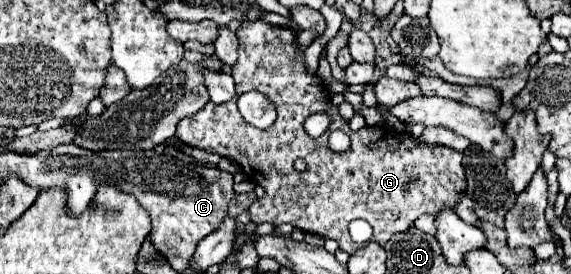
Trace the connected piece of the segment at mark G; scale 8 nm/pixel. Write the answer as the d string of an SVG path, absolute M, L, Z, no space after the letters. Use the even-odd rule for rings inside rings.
M258 19L258 21L244 21L238 27L236 35L240 41L238 61L232 67L232 77L236 81L236 93L240 95L246 91L260 91L262 95L266 95L274 103L276 113L278 113L274 125L268 129L258 129L258 127L250 125L248 121L244 121L244 117L240 115L240 111L236 107L236 99L220 103L220 105L208 101L192 117L180 119L180 123L176 127L176 137L190 147L202 149L206 153L216 153L220 157L226 157L226 159L238 163L250 181L260 183L266 189L266 197L256 199L252 203L252 207L248 209L252 221L256 221L256 223L268 221L274 225L290 223L296 229L338 241L340 249L352 255L360 247L348 235L348 223L352 219L366 219L374 229L372 241L376 241L384 247L386 241L394 233L406 231L416 221L416 217L420 217L424 213L434 215L442 207L456 205L456 195L466 187L462 153L458 153L450 147L444 147L444 145L416 145L410 135L394 133L388 125L362 127L360 131L352 131L348 127L348 121L344 121L338 115L338 107L330 103L328 91L324 89L322 81L318 77L310 77L304 73L304 53L296 51L296 45L294 45L296 33L292 33L286 27L274 27L274 25ZM318 101L322 101L320 113L330 115L332 123L324 135L314 139L306 133L304 121L308 115L318 113ZM334 129L342 129L350 135L352 145L348 151L332 153L328 149L328 135ZM296 159L302 159L306 163L306 171L302 171L302 173L294 171Z

